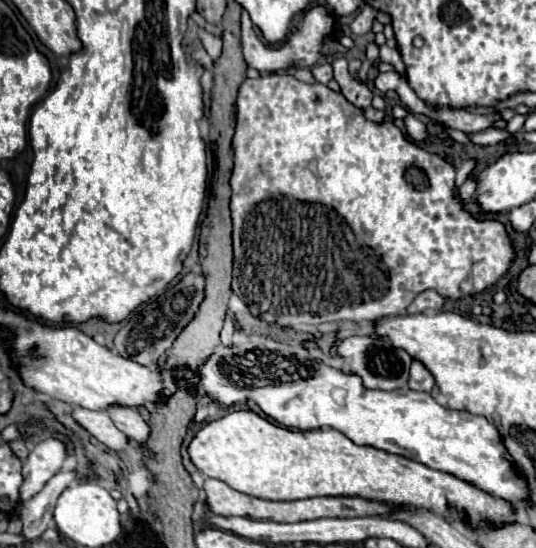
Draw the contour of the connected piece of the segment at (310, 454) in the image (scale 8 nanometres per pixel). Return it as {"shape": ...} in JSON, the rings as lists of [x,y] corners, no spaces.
{"shape":[[[231,412],[195,434],[189,444],[189,456],[203,476],[223,480],[233,490],[263,500],[305,500],[315,496],[365,498],[429,510],[447,522],[469,526],[471,530],[477,530],[481,522],[495,528],[517,522],[511,502],[405,456],[357,446],[333,428],[299,432],[271,424],[253,412]]]}

